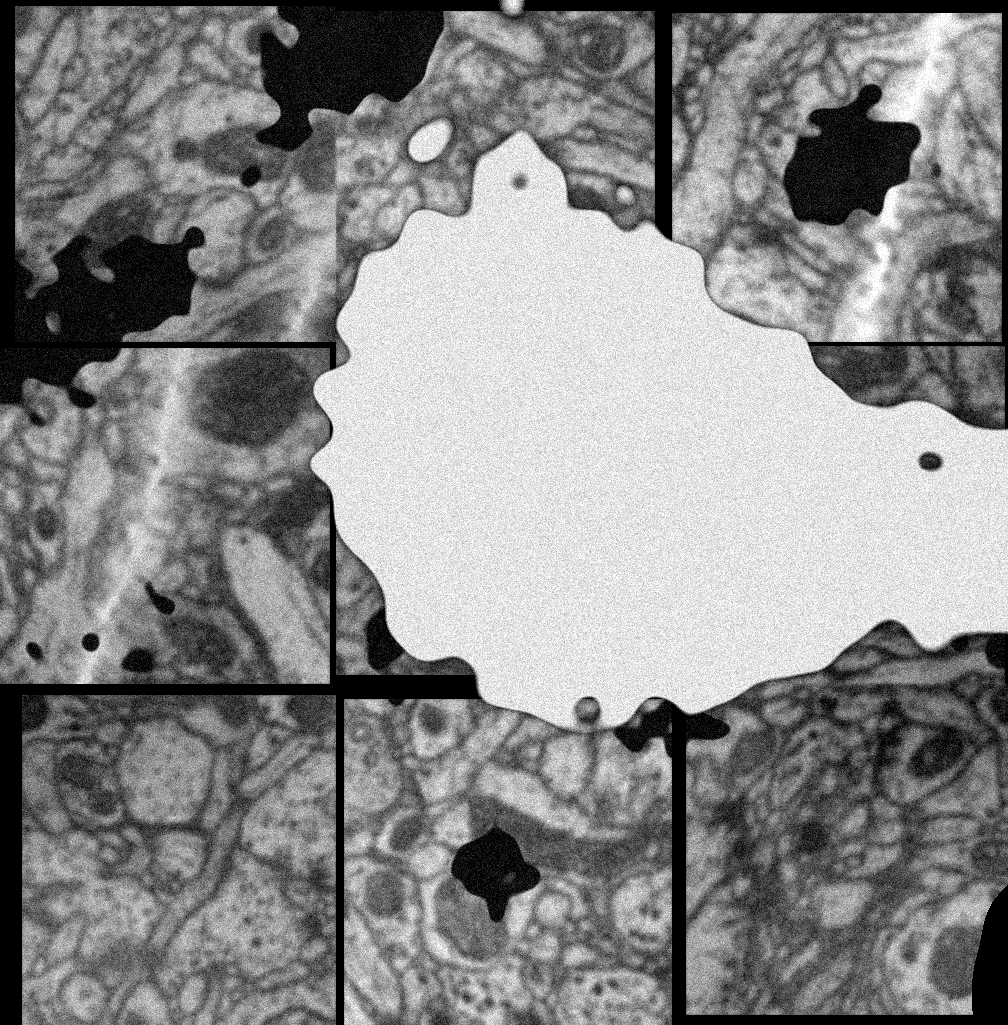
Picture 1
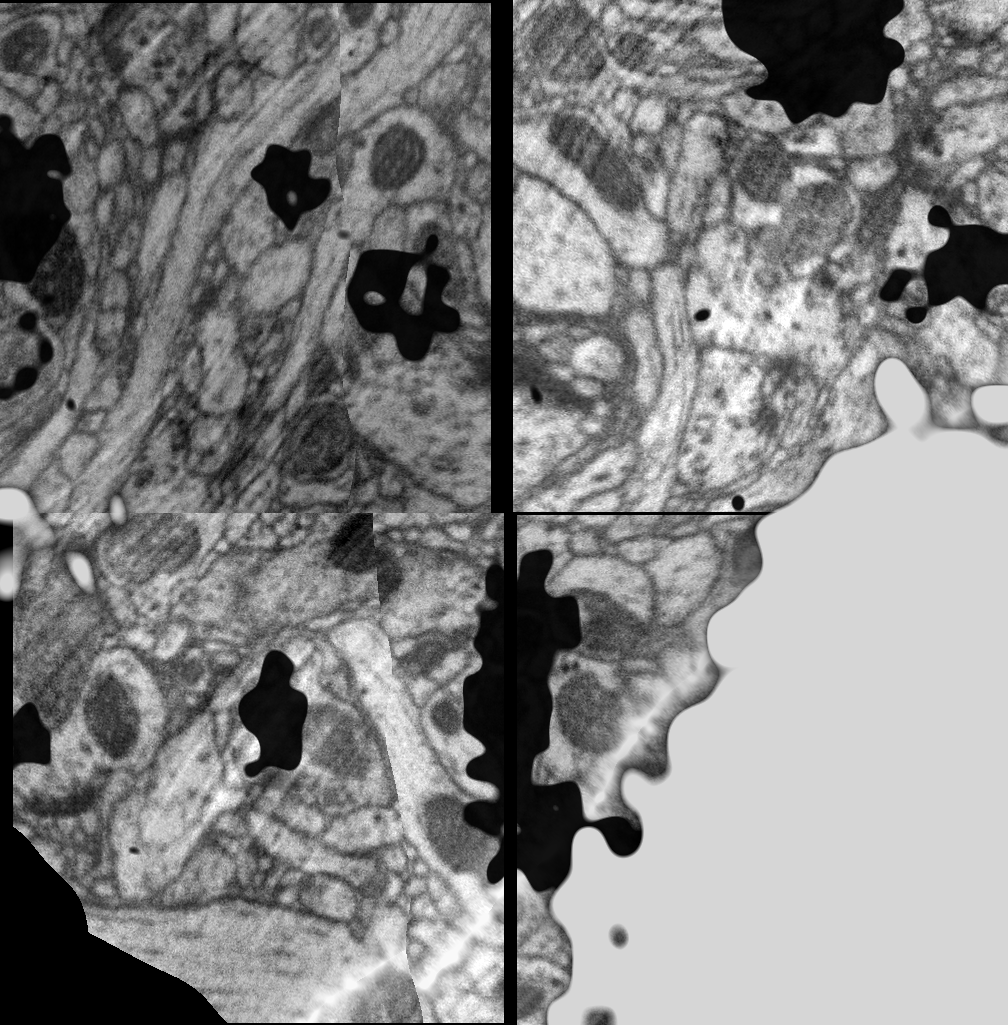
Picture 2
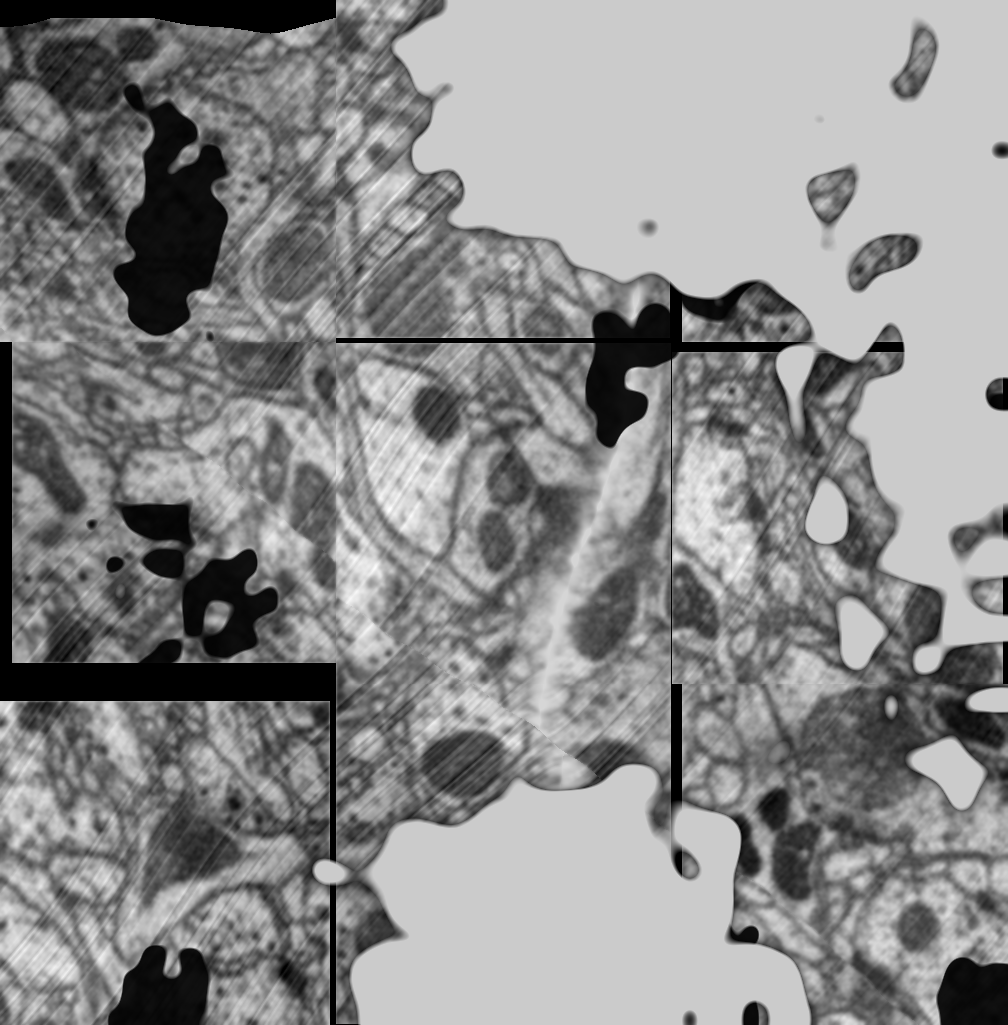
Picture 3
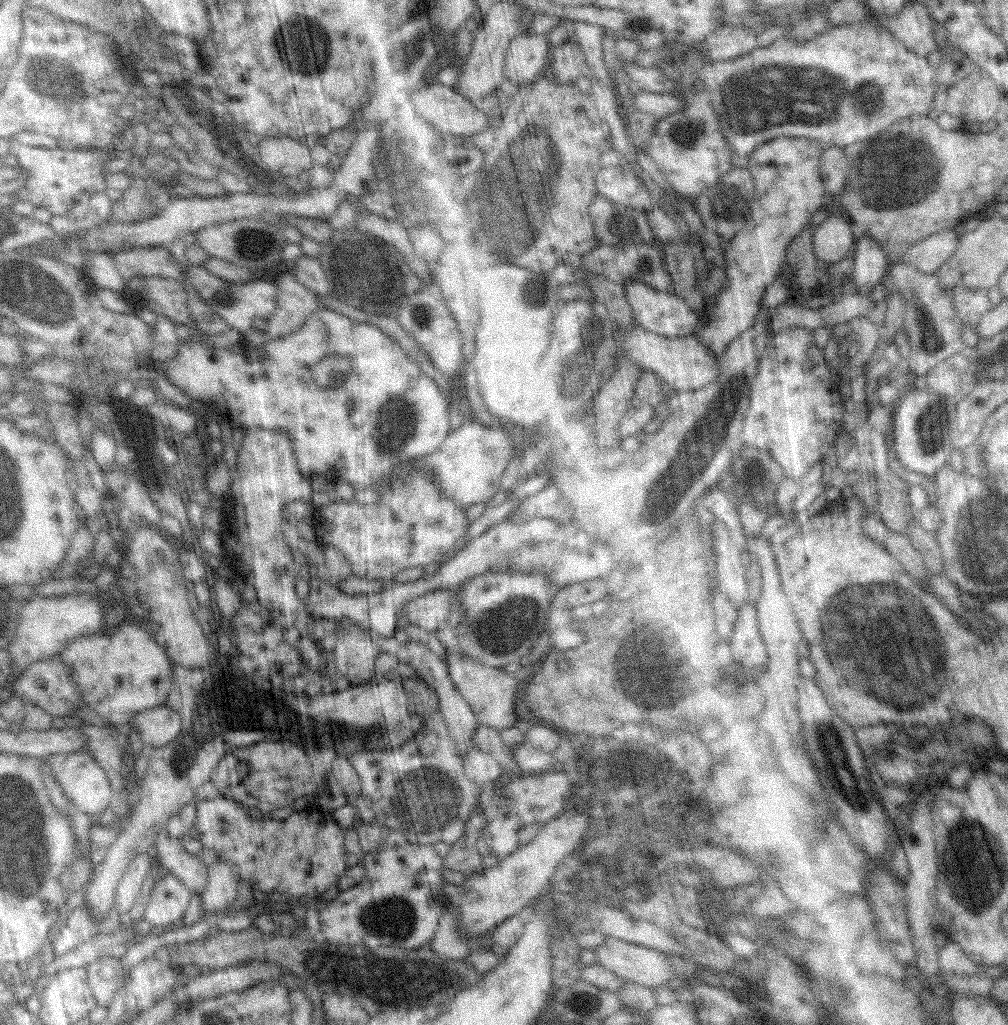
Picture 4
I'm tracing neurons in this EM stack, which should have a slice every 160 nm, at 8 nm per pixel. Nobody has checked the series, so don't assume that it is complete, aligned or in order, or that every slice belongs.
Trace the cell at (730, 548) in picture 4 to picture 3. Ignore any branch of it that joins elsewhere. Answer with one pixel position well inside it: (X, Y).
(716, 735)

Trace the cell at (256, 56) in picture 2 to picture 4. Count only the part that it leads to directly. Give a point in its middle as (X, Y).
(788, 198)

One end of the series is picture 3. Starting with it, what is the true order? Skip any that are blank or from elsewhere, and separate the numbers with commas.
3, 4, 1, 2

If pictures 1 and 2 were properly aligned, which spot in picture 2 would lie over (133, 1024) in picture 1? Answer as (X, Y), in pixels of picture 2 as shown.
(529, 533)

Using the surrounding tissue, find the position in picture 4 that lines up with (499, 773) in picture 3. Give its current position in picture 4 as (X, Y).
(544, 625)

